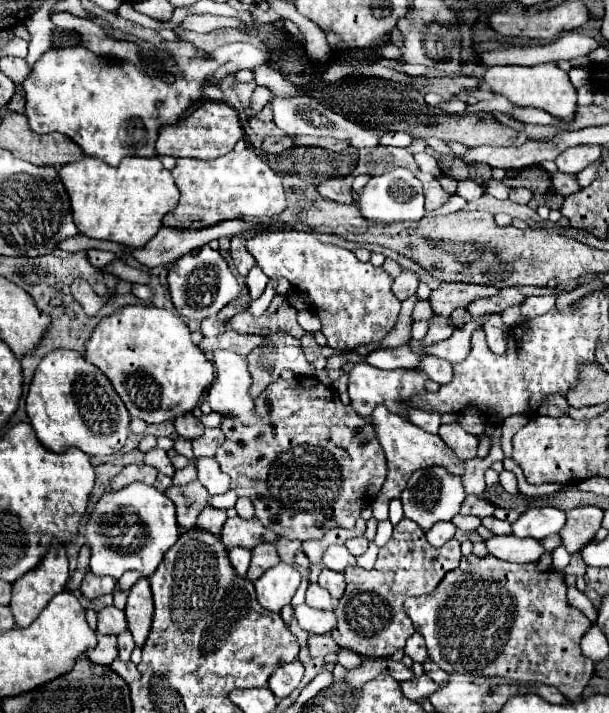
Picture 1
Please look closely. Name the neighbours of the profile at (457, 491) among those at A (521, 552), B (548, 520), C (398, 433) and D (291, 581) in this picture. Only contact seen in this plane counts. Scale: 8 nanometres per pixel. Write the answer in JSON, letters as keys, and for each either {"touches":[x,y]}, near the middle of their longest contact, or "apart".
{"A":"apart","B":"apart","C":{"touches":[428,468]},"D":"apart"}

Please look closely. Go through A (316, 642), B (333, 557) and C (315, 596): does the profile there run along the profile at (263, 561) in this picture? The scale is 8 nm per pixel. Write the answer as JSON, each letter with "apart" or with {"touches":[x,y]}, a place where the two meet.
{"A":"apart","B":"apart","C":"apart"}

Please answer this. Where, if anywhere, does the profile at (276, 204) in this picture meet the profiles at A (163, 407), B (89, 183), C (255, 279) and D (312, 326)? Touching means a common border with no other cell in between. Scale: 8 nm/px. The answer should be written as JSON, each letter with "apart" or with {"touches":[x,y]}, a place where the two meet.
{"A":"apart","B":{"touches":[178,197]},"C":"apart","D":"apart"}

